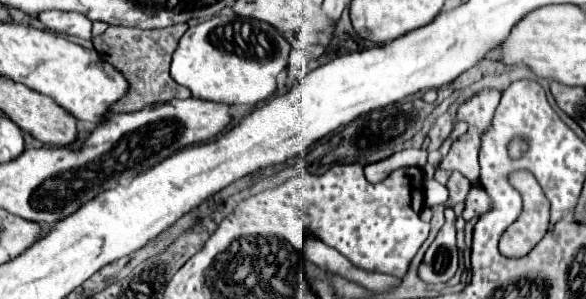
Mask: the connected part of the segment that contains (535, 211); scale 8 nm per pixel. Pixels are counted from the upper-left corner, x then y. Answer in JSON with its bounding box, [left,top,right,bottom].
[499,170,549,258]

